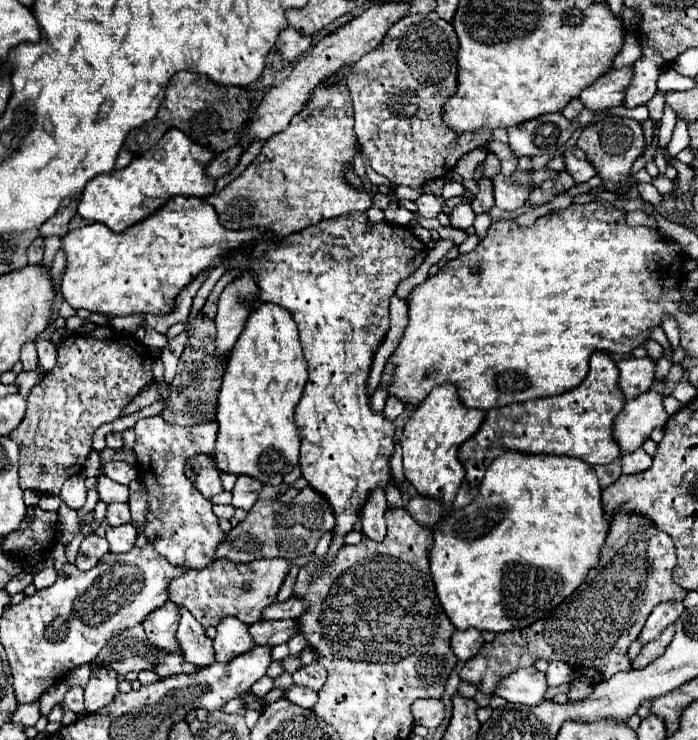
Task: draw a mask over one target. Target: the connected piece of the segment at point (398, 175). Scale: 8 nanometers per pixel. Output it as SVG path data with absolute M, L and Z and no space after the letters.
M435 11L427 15L407 15L395 23L381 45L353 63L353 73L347 77L347 87L355 107L355 135L361 151L369 157L371 167L385 175L395 185L421 187L427 181L445 177L461 155L475 147L485 147L492 139L492 130L481 128L474 132L455 133L441 119L441 107L455 93L457 85L457 49L459 41L451 27Z

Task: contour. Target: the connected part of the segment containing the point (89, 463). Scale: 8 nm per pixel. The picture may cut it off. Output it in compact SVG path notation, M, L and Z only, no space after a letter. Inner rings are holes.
M91 451L89 457L87 457L87 461L85 461L83 473L87 477L97 477L99 475L99 469L101 469L101 455L99 455L99 451Z

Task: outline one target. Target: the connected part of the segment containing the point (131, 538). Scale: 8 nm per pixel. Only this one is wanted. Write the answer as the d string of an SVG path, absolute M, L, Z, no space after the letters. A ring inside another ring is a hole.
M125 523L125 525L119 525L119 527L109 525L105 537L107 537L109 547L111 547L113 553L125 553L125 551L133 549L137 531L135 531L135 527L131 523Z

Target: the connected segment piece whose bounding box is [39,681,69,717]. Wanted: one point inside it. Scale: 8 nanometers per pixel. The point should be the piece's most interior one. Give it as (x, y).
(54, 695)

